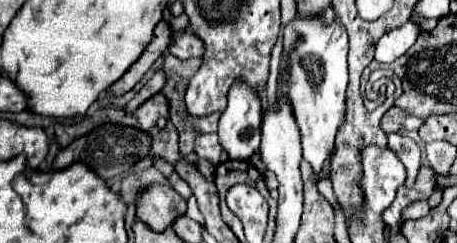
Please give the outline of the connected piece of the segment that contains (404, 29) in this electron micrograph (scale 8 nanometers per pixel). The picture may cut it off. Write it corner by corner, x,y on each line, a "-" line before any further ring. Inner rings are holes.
408,19
402,27
396,27
388,31
384,37
380,37
380,43
376,45
376,59
380,63
392,63
400,55
404,55
422,33
420,25
414,19

